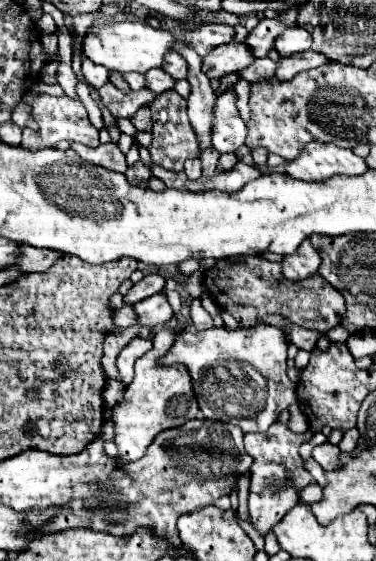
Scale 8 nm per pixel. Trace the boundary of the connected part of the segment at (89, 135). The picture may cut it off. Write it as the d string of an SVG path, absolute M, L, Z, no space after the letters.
M38 95L34 101L28 103L30 113L34 117L34 121L38 123L38 131L40 143L36 143L37 149L45 149L54 147L58 141L66 139L66 141L78 141L84 143L88 147L98 147L100 145L100 137L98 137L98 129L92 127L88 113L84 109L84 105L76 99L70 99L68 95L62 97L50 97L50 95Z

